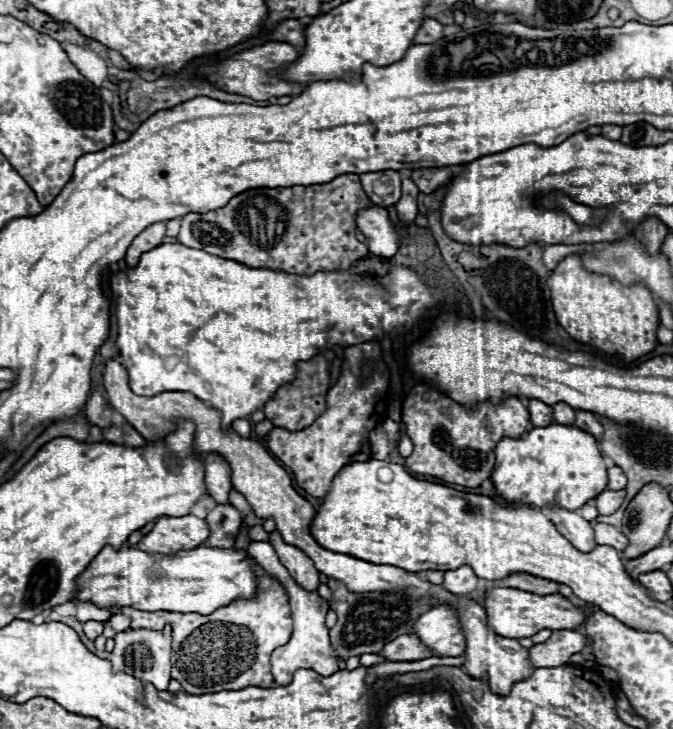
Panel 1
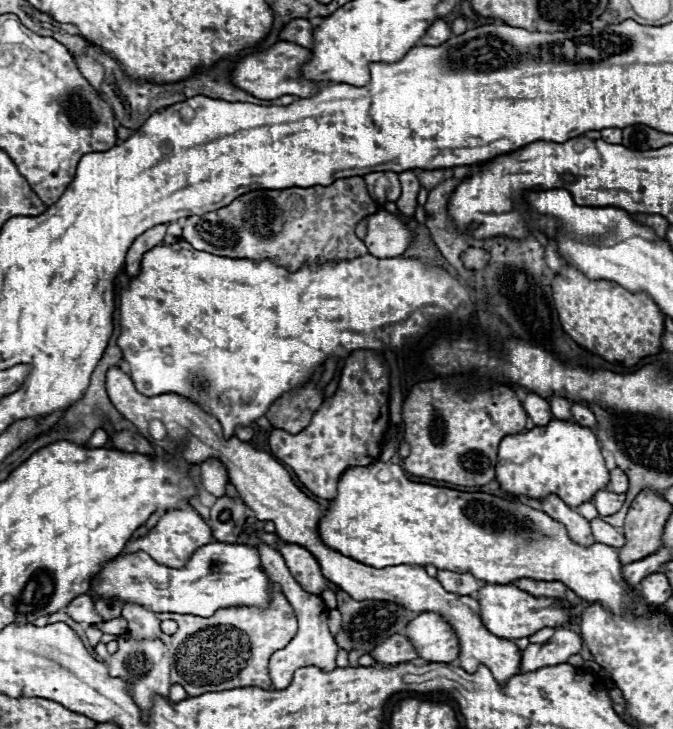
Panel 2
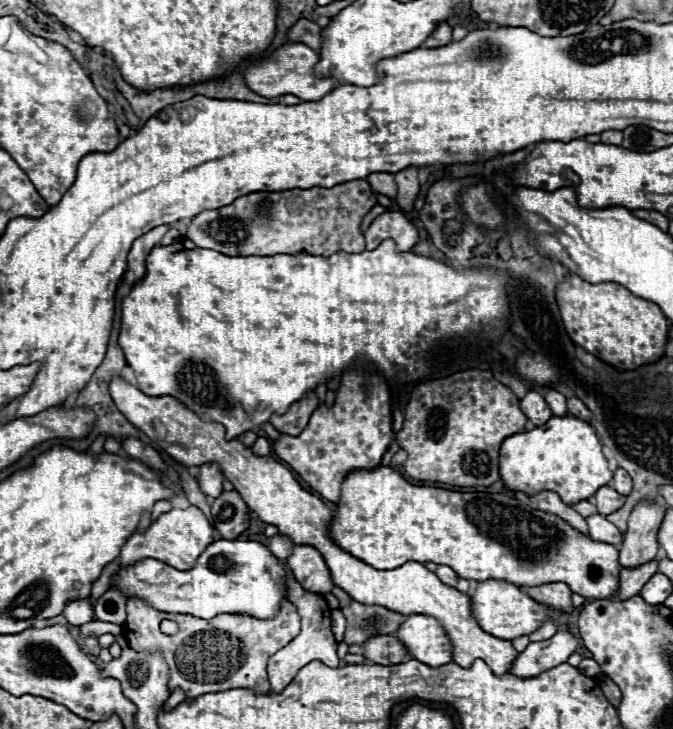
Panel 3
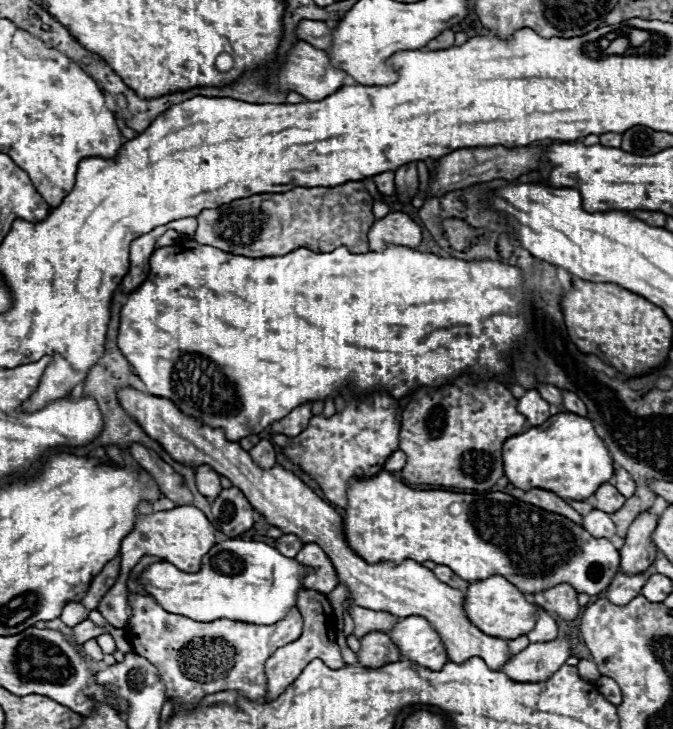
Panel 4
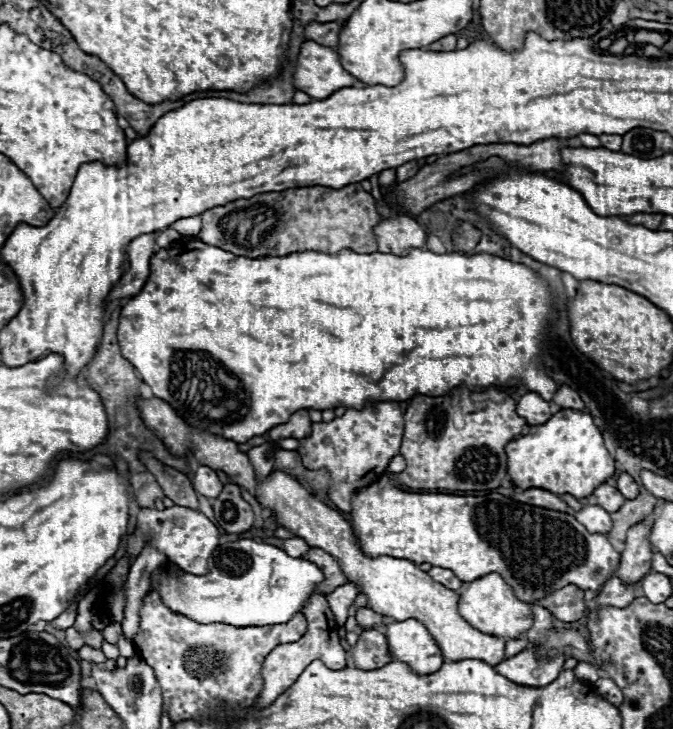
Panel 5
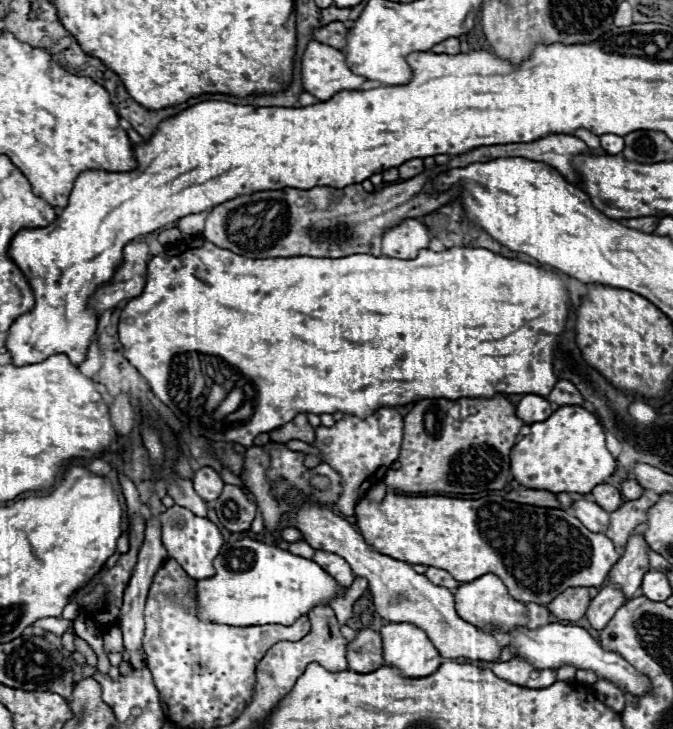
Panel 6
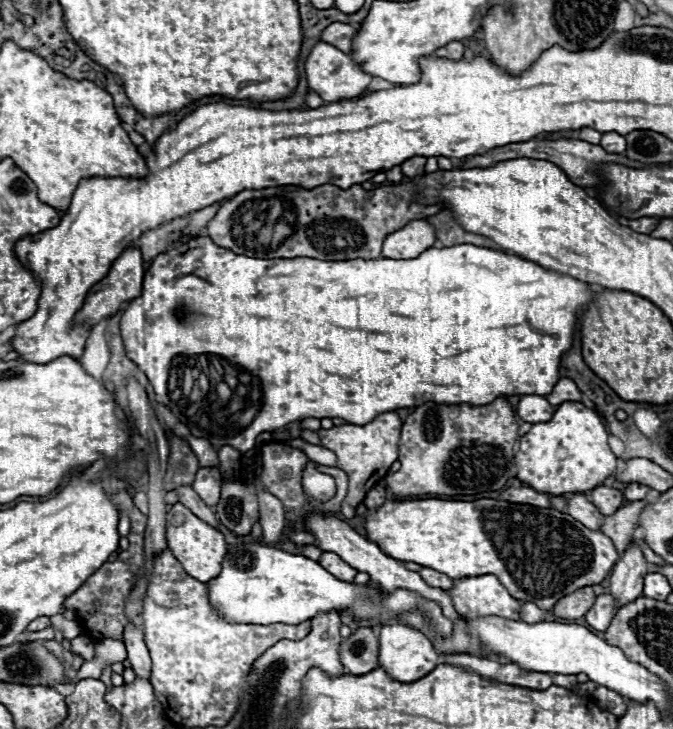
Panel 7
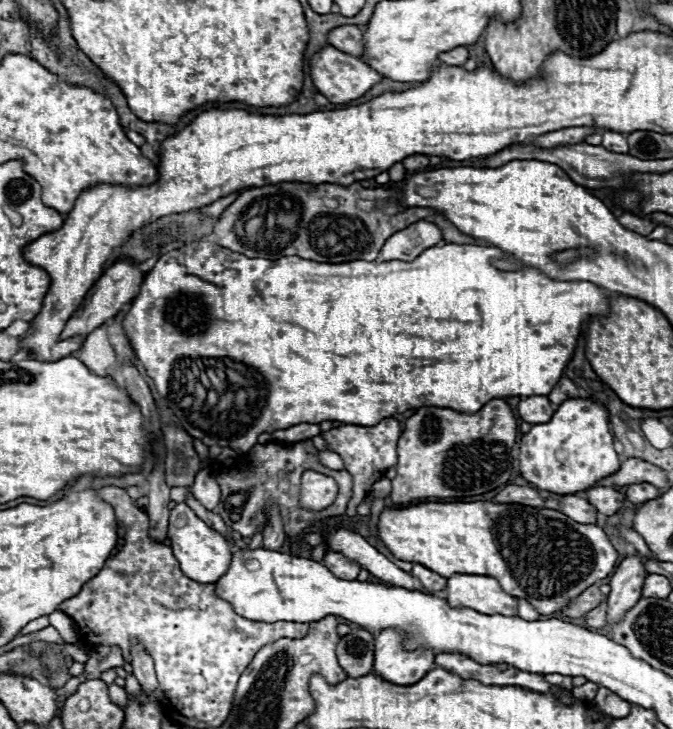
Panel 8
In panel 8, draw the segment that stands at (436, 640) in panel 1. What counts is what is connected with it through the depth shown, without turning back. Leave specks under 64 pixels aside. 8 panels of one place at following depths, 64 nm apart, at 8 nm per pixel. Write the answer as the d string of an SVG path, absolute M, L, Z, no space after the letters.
M382 630L376 638L374 672L394 684L414 684L434 668L434 652L426 648L404 650L400 630Z

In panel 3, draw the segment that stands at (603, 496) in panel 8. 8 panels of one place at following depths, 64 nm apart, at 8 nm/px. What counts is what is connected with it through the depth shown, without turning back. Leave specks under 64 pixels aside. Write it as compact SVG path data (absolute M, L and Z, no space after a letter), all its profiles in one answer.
M602 486L596 494L594 494L594 504L598 508L600 514L612 514L614 510L620 510L622 504L626 502L626 496L618 494L614 488L610 486Z

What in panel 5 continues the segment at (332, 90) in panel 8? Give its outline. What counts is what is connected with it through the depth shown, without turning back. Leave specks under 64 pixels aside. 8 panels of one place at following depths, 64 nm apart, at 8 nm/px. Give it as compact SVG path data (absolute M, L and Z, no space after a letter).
M308 40L300 46L292 82L296 90L306 92L312 100L322 100L340 88L352 86L356 78L342 68L332 48Z

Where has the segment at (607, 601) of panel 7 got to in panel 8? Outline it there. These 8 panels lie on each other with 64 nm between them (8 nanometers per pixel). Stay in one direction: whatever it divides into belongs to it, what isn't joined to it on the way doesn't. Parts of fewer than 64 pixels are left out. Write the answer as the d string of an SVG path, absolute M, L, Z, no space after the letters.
M600 602L594 610L590 610L586 614L586 624L588 628L604 628L606 626L606 608L608 608L608 602Z

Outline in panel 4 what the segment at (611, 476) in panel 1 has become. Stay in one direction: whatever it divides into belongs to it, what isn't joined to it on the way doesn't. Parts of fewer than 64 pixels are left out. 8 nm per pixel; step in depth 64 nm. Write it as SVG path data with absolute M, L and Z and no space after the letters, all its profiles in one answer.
M622 468L616 472L616 488L626 498L630 498L634 494L634 490L636 490L636 484L634 484L632 476L626 470L622 470Z

